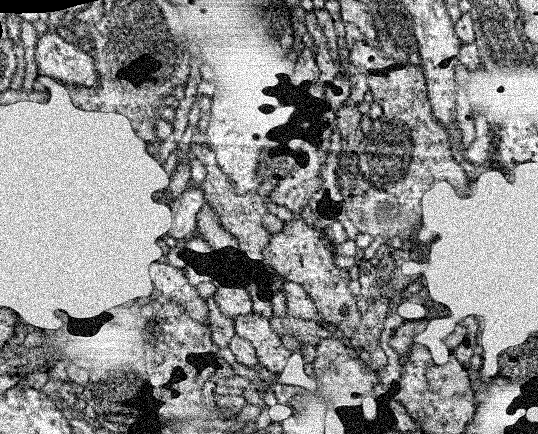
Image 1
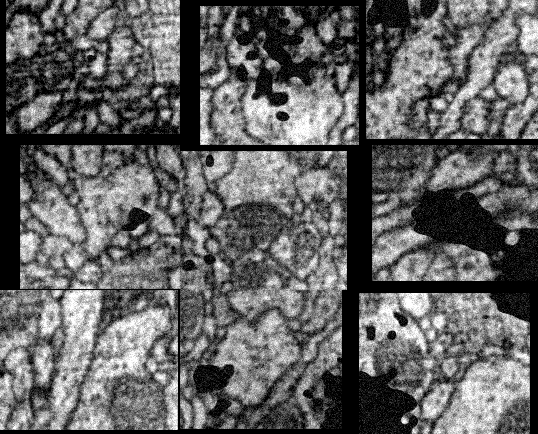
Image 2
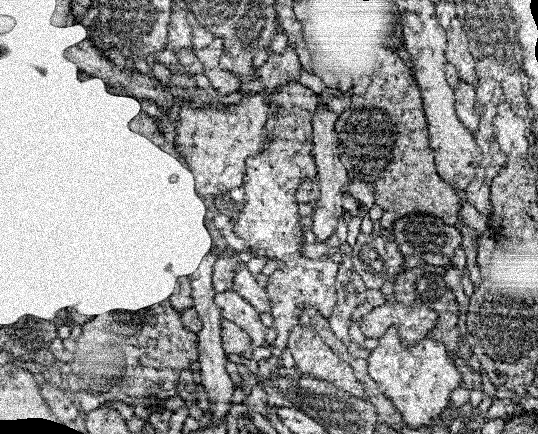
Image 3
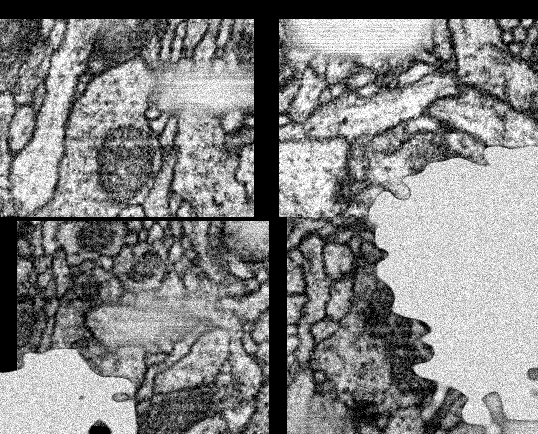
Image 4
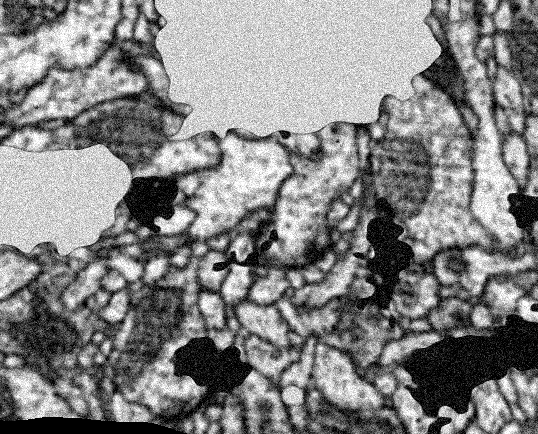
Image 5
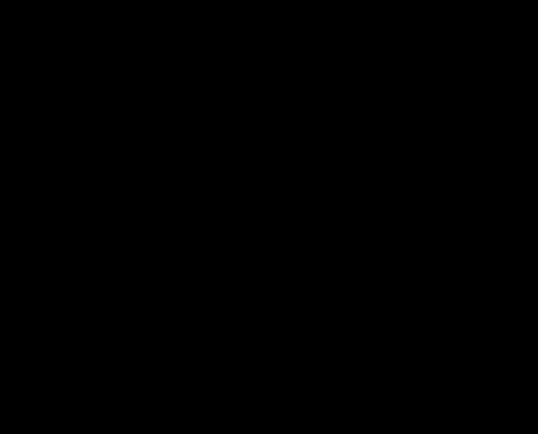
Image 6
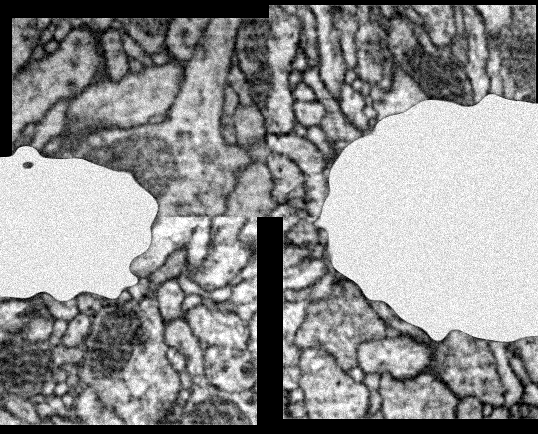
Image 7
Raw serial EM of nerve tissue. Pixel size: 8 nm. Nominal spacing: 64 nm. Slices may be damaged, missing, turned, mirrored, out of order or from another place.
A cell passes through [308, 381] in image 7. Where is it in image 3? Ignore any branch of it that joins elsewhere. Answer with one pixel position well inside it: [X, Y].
[312, 356]

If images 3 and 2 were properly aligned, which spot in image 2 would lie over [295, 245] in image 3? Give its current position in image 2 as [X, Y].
[399, 85]

